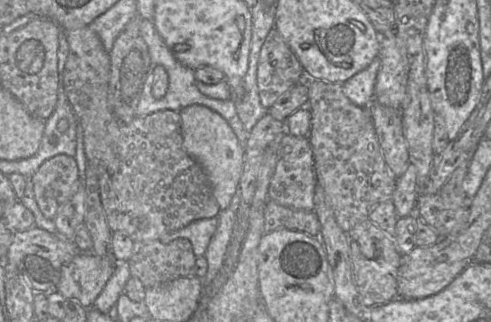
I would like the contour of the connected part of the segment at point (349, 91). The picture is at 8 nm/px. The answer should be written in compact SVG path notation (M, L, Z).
M378 54L365 69L342 84L343 93L356 106L366 108L373 102L380 65L381 60Z

